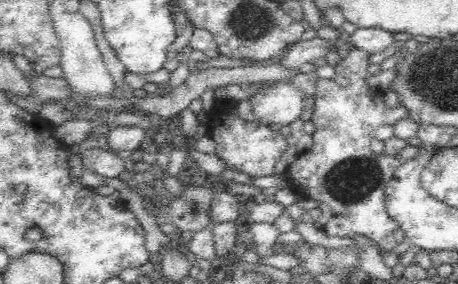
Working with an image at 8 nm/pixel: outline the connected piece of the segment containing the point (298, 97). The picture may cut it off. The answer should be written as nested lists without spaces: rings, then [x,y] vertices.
[[[286,82],[264,89],[249,100],[252,114],[262,127],[270,127],[273,123],[290,125],[300,118],[308,104],[298,88]]]

